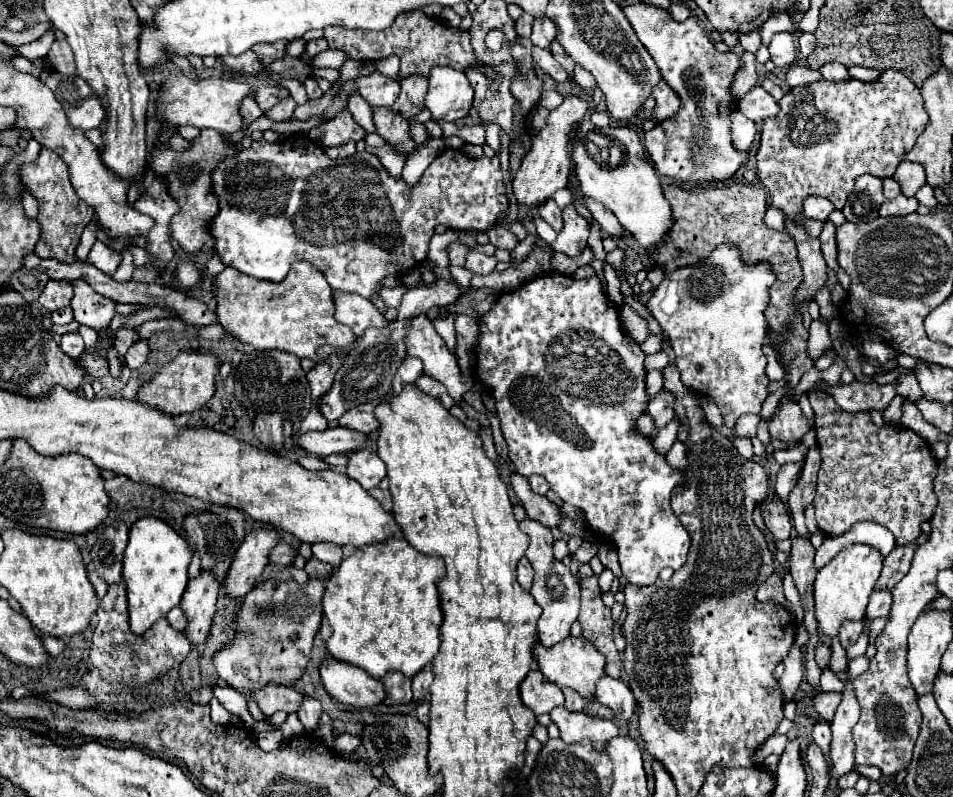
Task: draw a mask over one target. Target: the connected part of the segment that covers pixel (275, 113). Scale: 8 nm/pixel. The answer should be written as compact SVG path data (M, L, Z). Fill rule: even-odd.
M288 96L288 98L284 98L282 102L278 102L272 110L268 110L266 116L272 118L272 120L290 120L294 108L296 108L296 102Z

